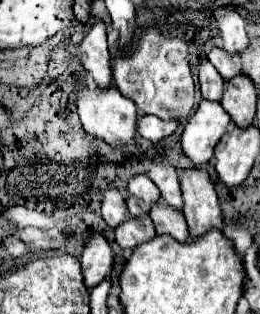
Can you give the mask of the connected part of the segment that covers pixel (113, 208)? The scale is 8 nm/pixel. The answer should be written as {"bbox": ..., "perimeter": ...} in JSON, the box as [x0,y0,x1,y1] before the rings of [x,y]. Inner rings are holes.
{"bbox":[101,189,127,229],"perimeter":[[[109,189],[109,191],[103,193],[101,213],[103,213],[105,223],[111,229],[115,229],[117,225],[121,225],[127,219],[127,205],[125,205],[125,197],[121,195],[121,191]]]}

